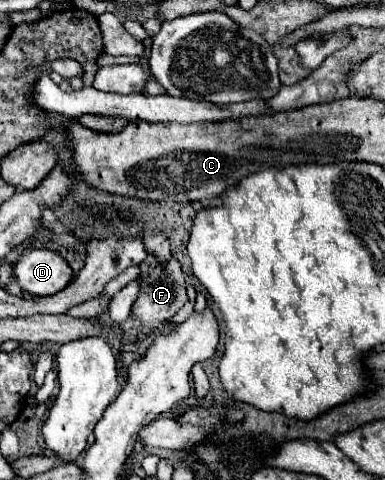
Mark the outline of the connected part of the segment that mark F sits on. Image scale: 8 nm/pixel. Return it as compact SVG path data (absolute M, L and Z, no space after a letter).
M148 256L142 264L140 264L140 294L138 300L134 304L134 316L138 318L138 322L146 328L146 330L154 330L158 328L162 322L170 320L188 300L186 296L186 282L184 282L184 274L180 270L178 260L170 260L168 264L158 264L152 256Z

